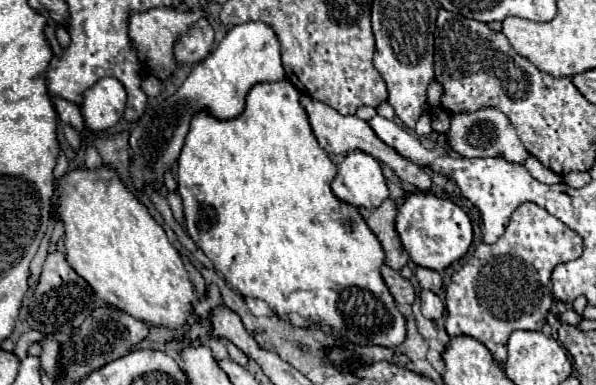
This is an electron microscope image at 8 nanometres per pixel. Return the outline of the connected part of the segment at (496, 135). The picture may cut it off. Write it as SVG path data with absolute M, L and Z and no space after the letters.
M494 108L470 112L470 114L454 114L450 130L448 130L448 142L450 142L450 148L464 158L502 156L504 160L518 162L518 164L522 164L528 158L528 152L524 150L516 130L510 124L510 120Z

